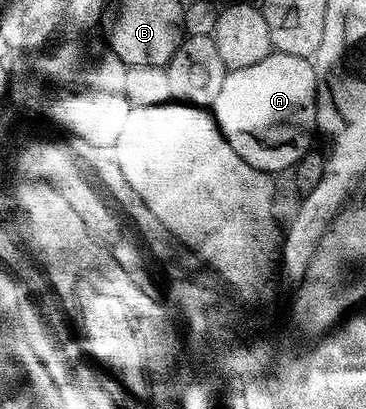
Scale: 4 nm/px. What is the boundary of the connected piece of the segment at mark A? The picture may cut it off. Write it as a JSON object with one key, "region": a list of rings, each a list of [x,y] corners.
{"region":[[[272,51],[261,63],[253,67],[233,69],[225,75],[221,91],[213,106],[213,116],[223,132],[223,138],[253,167],[262,173],[278,175],[282,169],[294,170],[295,164],[312,148],[311,136],[316,136],[315,127],[315,66],[306,57],[285,55]]]}

